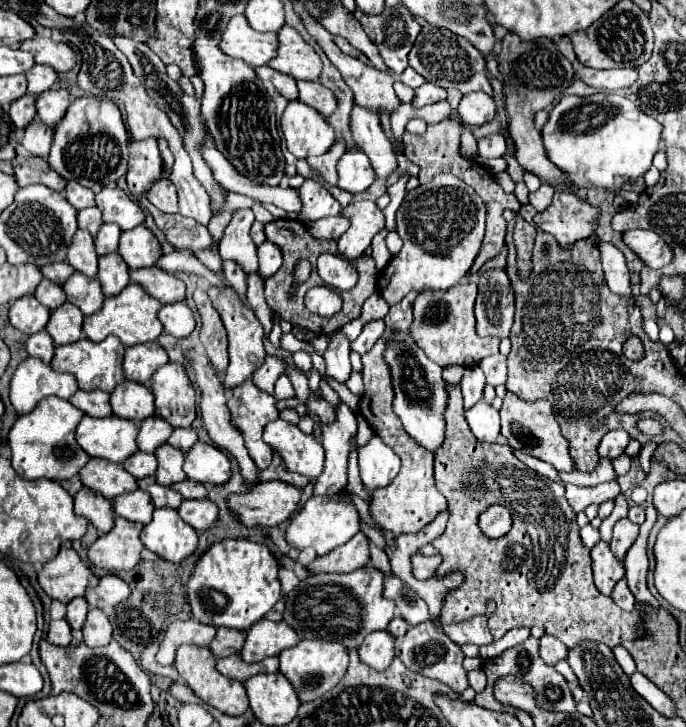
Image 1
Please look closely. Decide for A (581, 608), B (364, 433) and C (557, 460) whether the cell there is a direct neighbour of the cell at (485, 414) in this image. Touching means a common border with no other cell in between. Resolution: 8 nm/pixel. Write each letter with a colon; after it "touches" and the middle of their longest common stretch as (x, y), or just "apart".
A: touches (472, 431)
B: apart
C: touches (500, 424)

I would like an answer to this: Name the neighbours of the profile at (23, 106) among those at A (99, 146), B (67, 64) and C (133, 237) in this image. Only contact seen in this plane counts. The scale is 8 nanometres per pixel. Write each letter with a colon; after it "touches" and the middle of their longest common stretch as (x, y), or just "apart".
A: apart
B: apart
C: apart

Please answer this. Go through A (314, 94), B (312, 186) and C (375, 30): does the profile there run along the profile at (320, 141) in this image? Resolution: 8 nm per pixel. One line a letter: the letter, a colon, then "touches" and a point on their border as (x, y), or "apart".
A: touches (312, 107)
B: apart
C: apart

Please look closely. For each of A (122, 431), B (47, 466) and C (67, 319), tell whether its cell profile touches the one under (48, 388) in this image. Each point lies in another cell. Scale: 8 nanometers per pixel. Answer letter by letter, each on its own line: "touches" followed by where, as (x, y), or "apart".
A: apart
B: touches (42, 399)
C: apart

